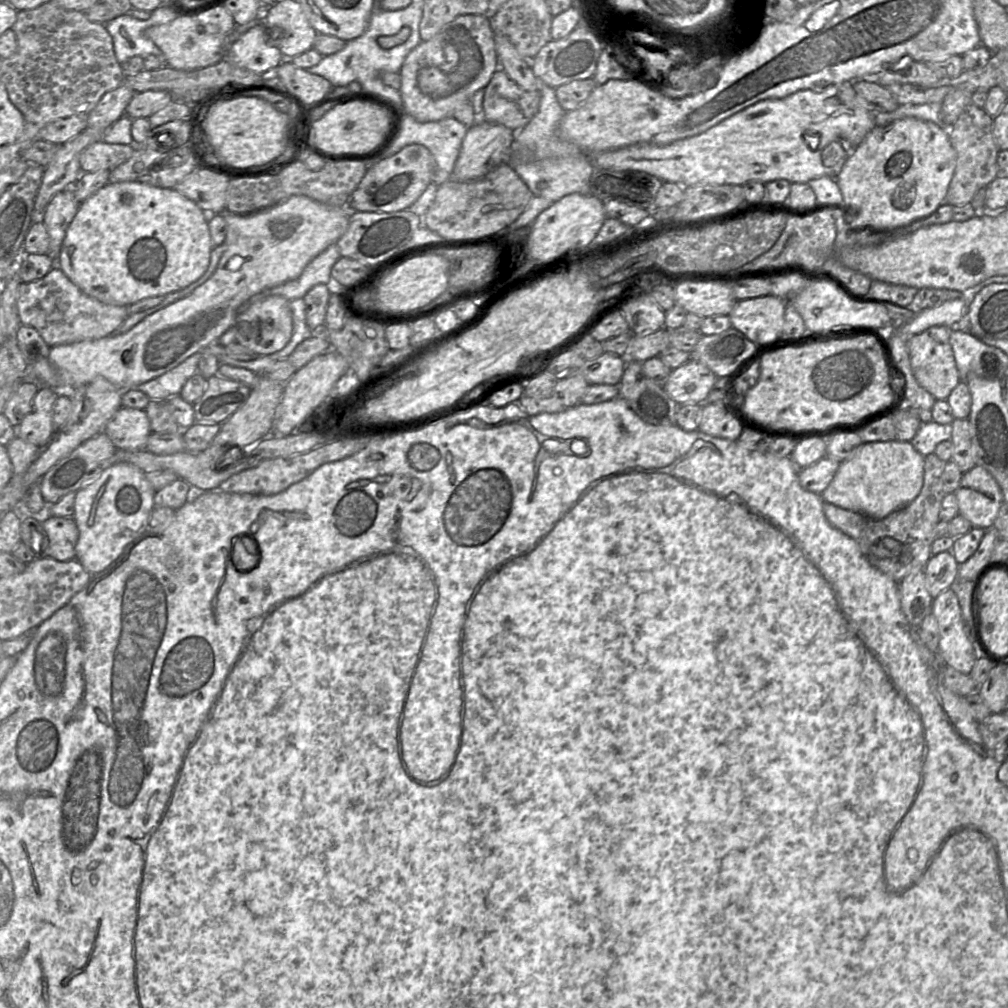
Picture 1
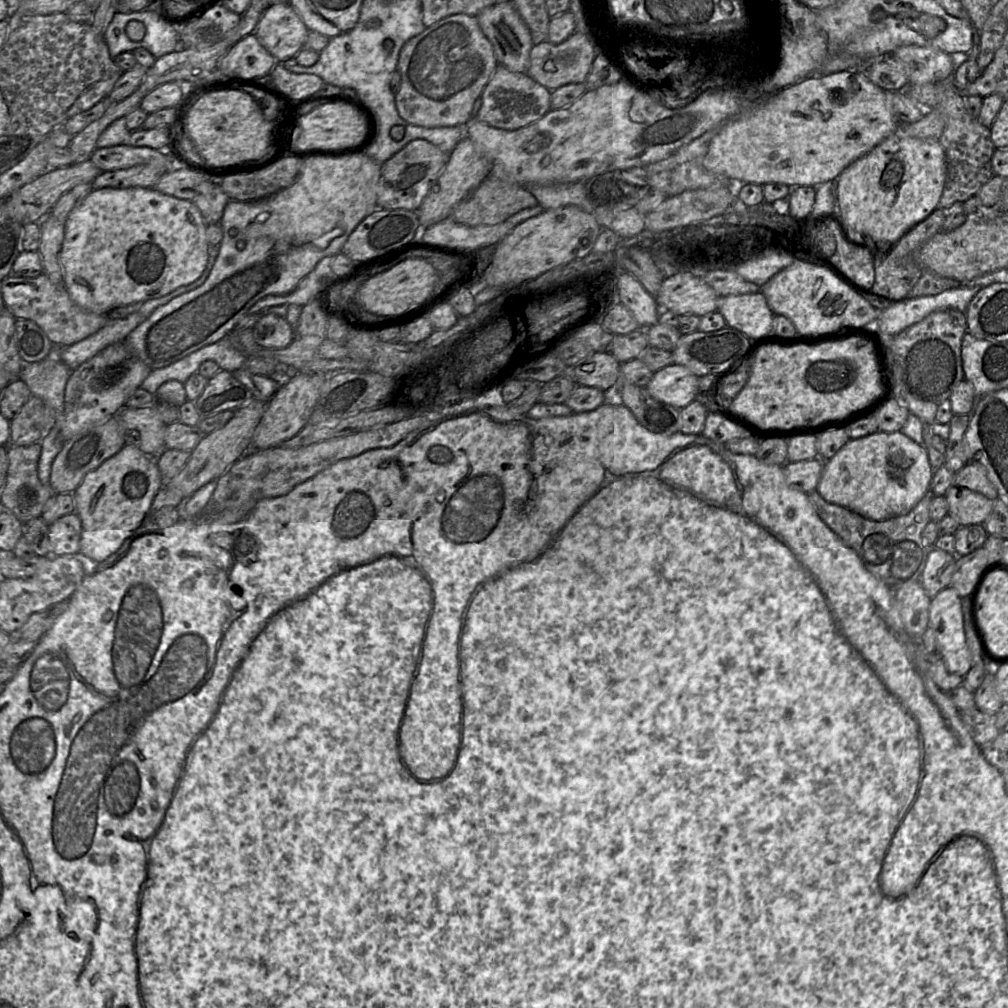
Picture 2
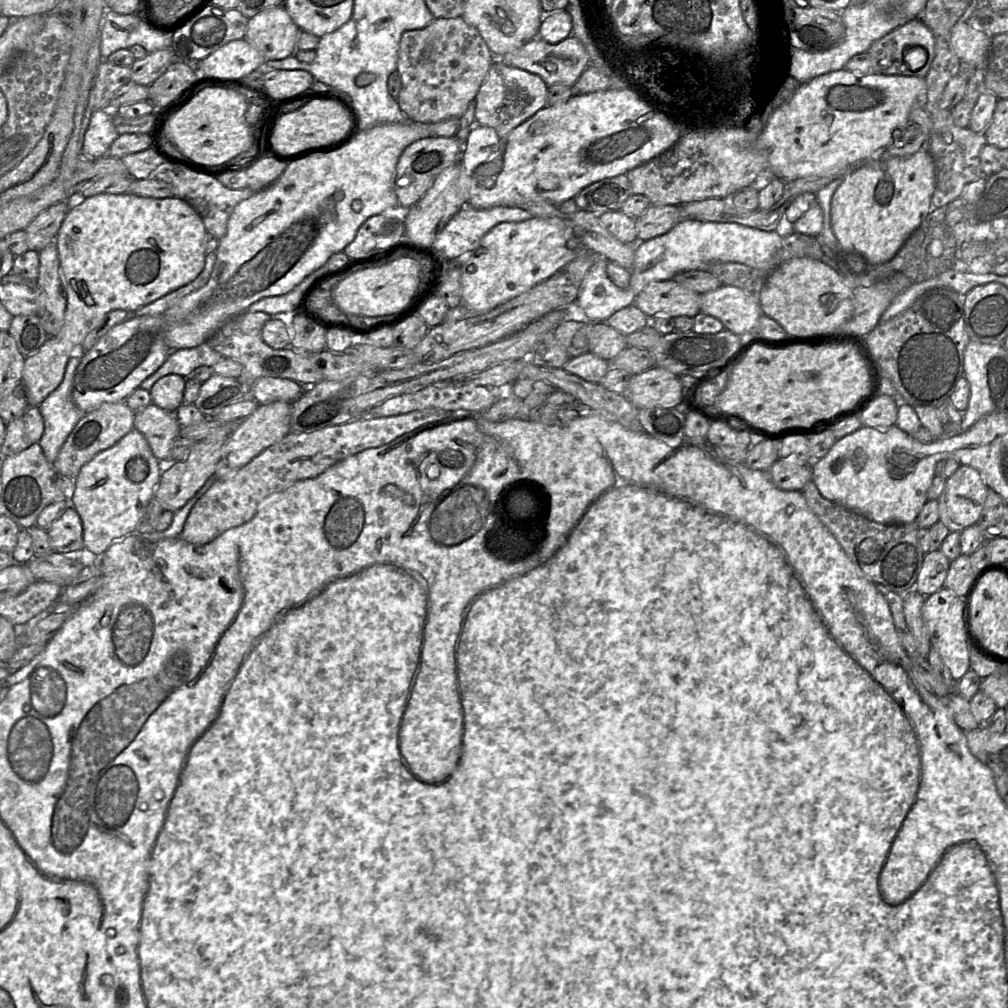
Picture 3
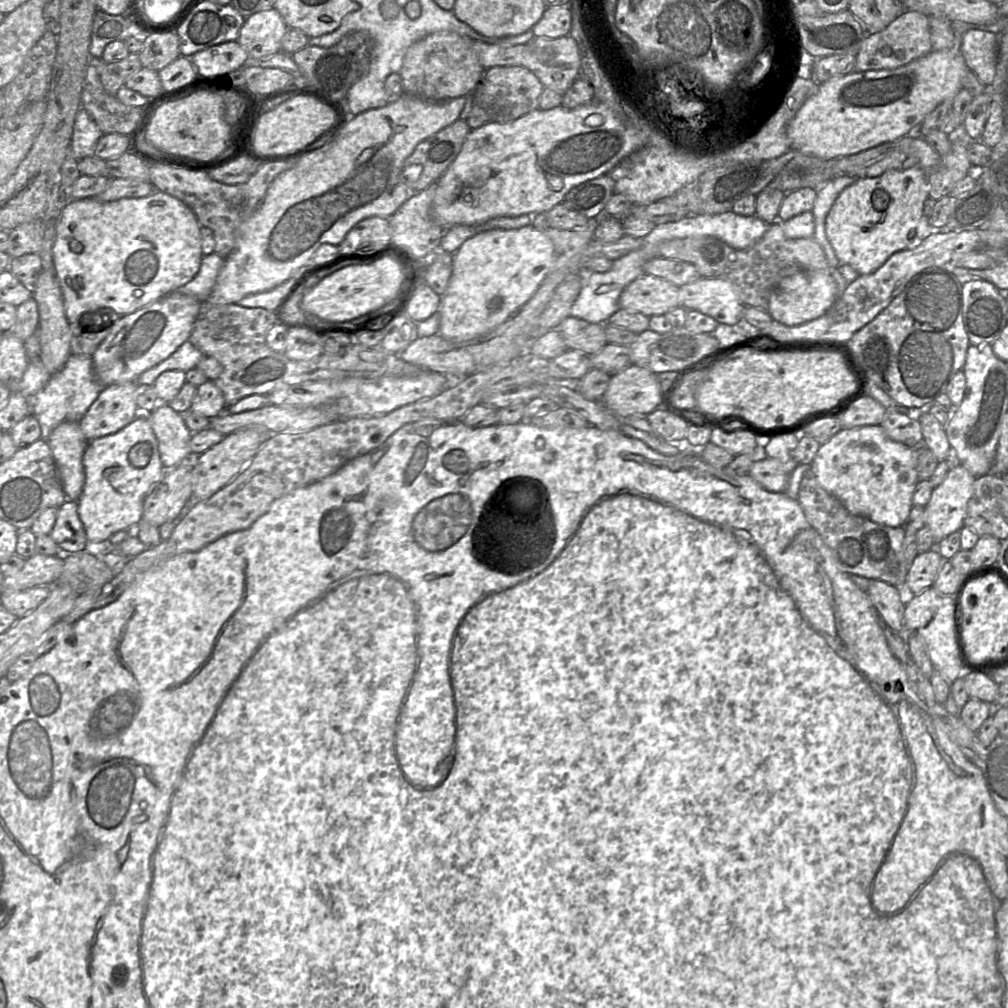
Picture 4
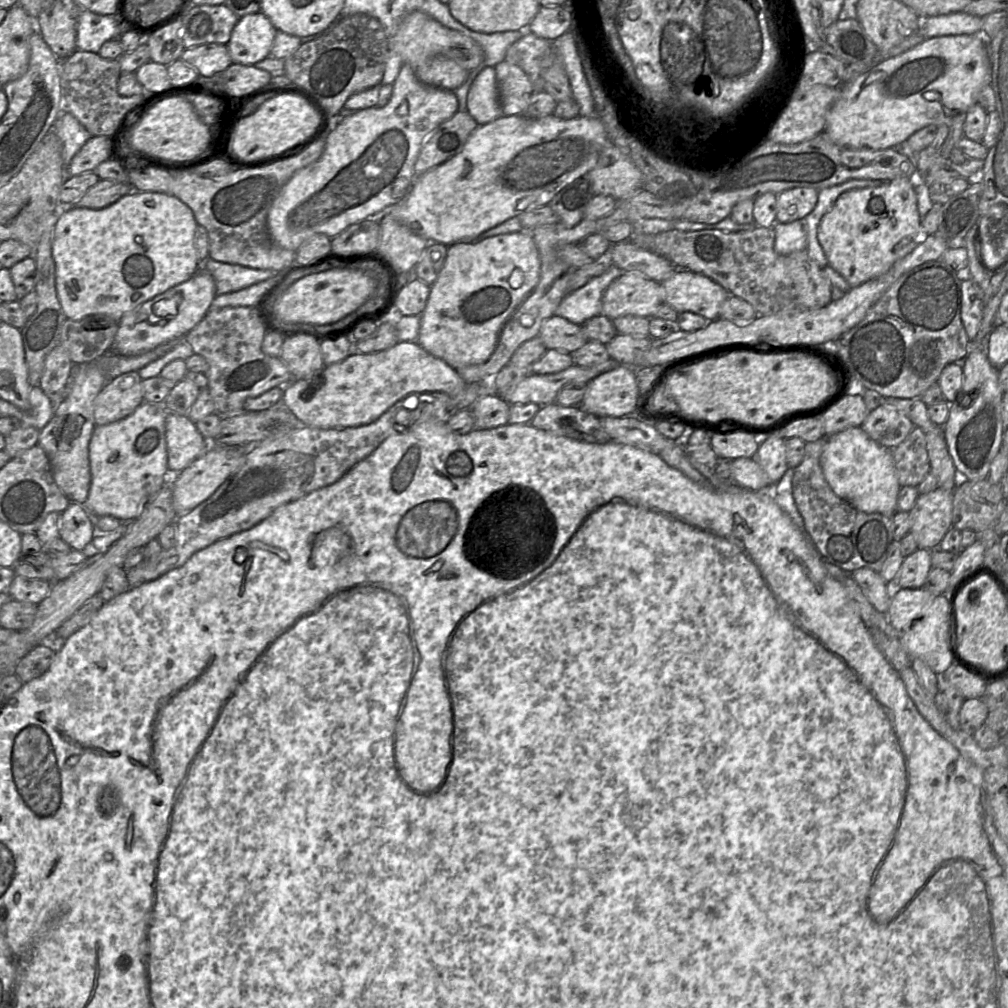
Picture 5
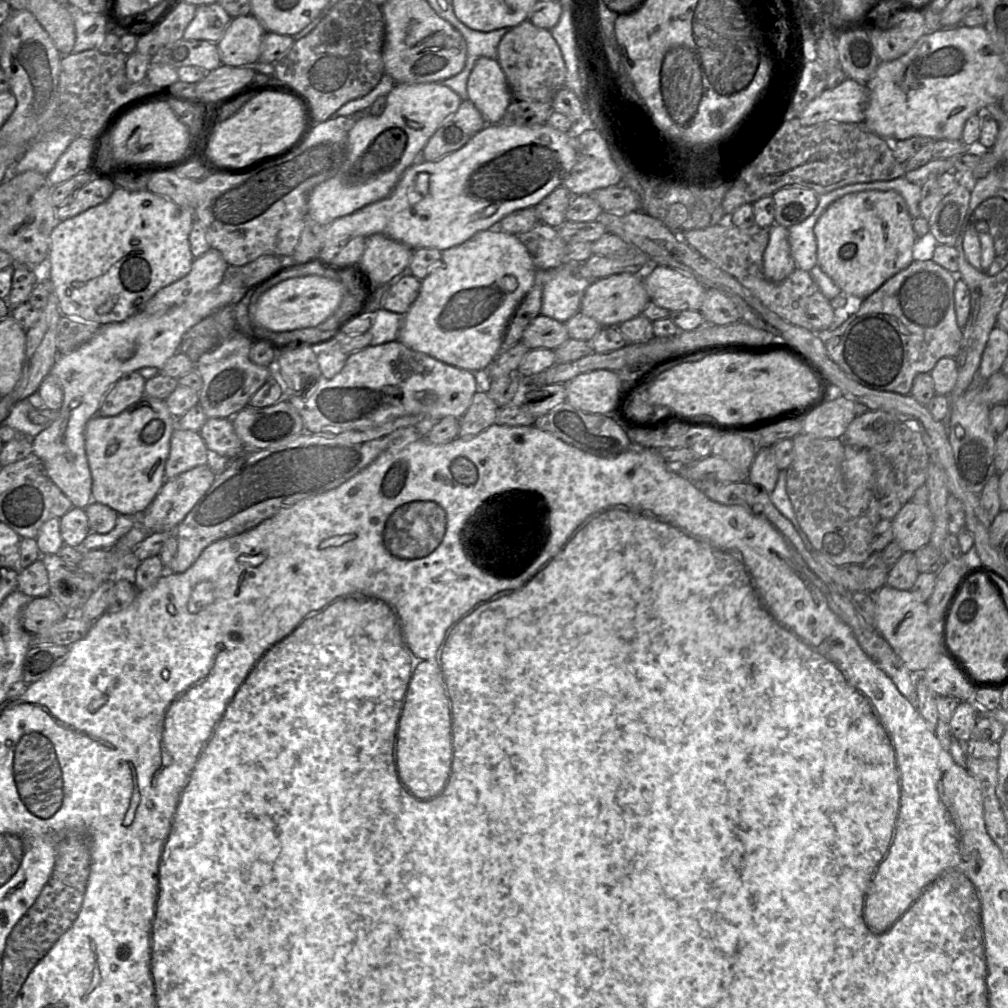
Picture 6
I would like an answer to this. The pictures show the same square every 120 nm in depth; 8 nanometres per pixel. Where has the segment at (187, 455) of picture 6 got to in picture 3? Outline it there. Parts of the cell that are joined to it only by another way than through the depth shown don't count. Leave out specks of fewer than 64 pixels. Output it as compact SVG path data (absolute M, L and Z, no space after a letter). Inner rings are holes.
M151 403L135 412L133 429L145 437L156 459L164 466L171 463L171 448L181 430L174 413Z

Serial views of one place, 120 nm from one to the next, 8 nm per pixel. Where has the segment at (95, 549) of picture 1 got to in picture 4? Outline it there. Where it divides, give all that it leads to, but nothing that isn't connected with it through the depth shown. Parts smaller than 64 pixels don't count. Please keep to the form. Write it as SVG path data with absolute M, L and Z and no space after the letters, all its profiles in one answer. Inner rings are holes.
M140 414L120 431L89 441L82 464L85 483L77 500L78 515L91 544L107 541L114 533L134 529L141 521L145 497L163 478L163 465L158 451L158 441L147 414Z

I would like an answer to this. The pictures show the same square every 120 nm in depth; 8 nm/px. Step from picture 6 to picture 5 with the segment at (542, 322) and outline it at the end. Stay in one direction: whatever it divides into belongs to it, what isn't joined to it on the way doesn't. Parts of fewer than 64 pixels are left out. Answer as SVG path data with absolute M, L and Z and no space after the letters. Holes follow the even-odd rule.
M557 315L543 321L538 336L547 350L559 350L566 353L578 350L588 341L581 325Z

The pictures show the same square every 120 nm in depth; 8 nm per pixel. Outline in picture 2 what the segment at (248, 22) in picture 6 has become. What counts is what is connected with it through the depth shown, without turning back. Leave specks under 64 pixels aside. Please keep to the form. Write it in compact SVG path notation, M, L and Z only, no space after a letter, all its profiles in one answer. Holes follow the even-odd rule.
M290 3L269 5L254 34L277 62L286 61L304 47L308 28Z

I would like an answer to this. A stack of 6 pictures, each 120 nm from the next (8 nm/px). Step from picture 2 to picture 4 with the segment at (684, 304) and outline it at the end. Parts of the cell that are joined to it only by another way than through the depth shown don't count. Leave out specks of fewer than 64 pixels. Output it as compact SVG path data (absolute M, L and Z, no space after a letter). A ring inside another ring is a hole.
M643 274L632 281L619 297L620 309L638 312L647 317L664 315L678 306L681 306L679 287L649 274Z

